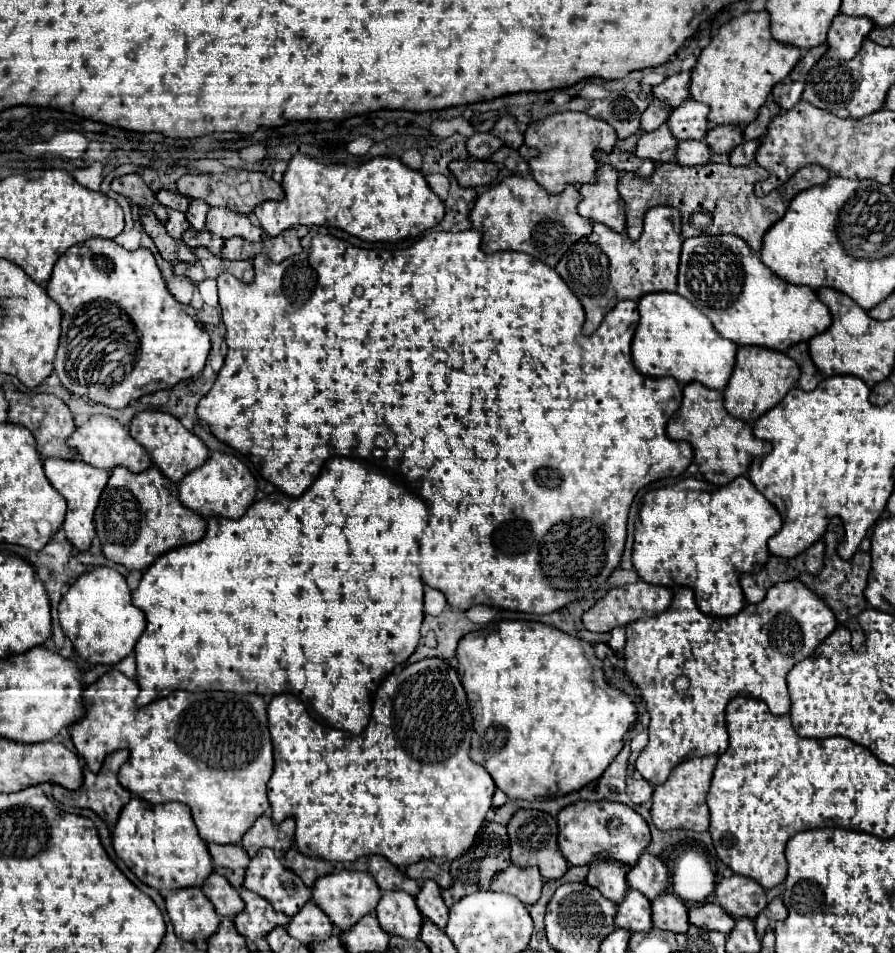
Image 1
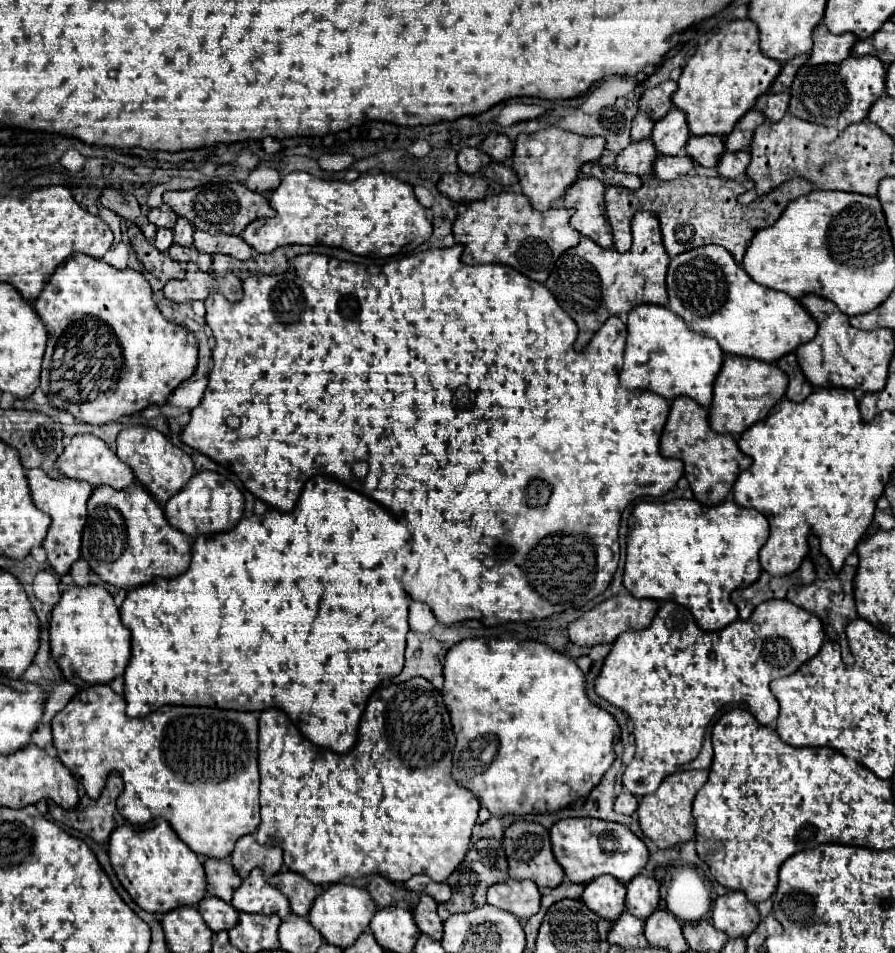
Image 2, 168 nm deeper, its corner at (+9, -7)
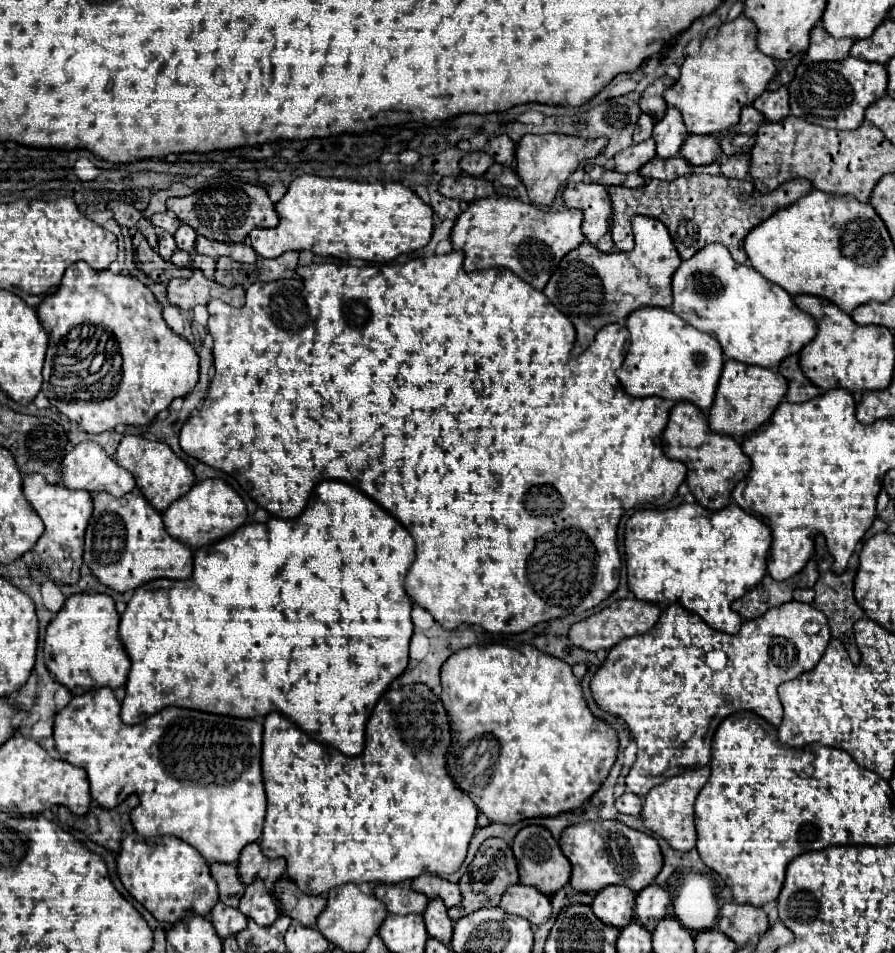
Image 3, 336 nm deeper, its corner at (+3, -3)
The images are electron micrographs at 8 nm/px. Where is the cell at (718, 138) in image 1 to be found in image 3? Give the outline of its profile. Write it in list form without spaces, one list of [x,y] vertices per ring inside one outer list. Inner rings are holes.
[[[689,134],[681,146],[681,156],[693,166],[701,166],[717,162],[723,156],[723,150],[719,148],[719,140],[713,134]]]

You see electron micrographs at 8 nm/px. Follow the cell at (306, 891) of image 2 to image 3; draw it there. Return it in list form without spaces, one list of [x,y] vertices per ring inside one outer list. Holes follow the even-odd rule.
[[[279,878],[275,882],[273,896],[279,900],[281,914],[287,914],[303,926],[315,926],[317,916],[325,908],[325,898],[303,894],[303,890],[289,878]]]

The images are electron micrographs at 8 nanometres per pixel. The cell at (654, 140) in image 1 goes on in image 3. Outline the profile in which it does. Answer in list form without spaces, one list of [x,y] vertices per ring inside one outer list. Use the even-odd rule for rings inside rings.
[[[649,138],[641,144],[633,144],[629,148],[625,148],[623,152],[619,152],[613,162],[615,162],[615,170],[629,174],[629,172],[639,172],[639,168],[643,164],[647,164],[649,160],[653,160],[655,154],[655,140]]]

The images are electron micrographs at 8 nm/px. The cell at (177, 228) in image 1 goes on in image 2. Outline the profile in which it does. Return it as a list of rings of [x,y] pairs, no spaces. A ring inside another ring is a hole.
[[[157,230],[157,236],[155,236],[155,248],[165,252],[169,246],[173,244],[173,232],[171,230]]]

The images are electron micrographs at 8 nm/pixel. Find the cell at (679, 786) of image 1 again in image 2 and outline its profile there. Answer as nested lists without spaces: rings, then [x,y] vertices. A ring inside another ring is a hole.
[[[709,770],[675,772],[661,782],[661,786],[655,792],[655,798],[653,798],[653,794],[647,794],[641,798],[639,808],[637,808],[641,830],[659,848],[671,848],[675,844],[689,842],[695,836],[695,820],[691,816],[691,804],[693,804],[693,798],[699,792],[699,788],[707,782],[707,774],[709,774]]]

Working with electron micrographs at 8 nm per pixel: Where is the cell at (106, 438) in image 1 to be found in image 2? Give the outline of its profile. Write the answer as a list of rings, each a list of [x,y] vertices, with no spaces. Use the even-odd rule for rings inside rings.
[[[81,434],[81,436],[73,436],[69,440],[69,444],[65,446],[63,454],[57,458],[55,468],[61,472],[61,476],[67,478],[75,478],[75,480],[85,480],[89,482],[93,488],[97,486],[111,486],[115,490],[123,490],[127,486],[131,486],[135,482],[133,472],[127,468],[127,464],[123,464],[121,460],[117,460],[117,454],[97,436],[91,434]]]

